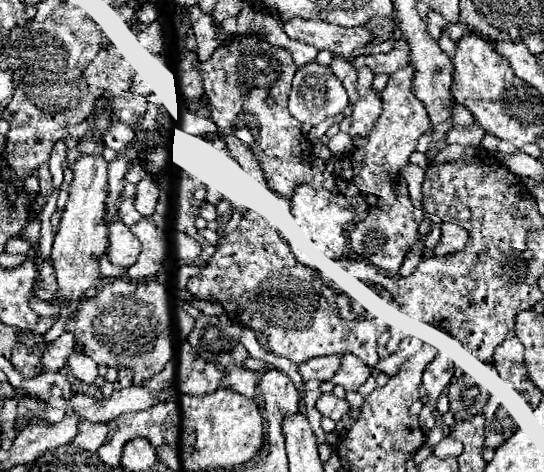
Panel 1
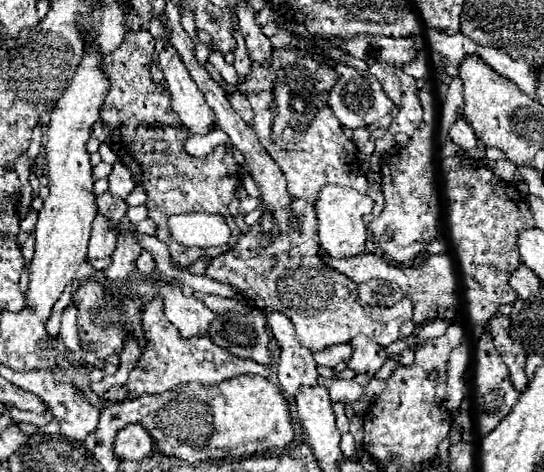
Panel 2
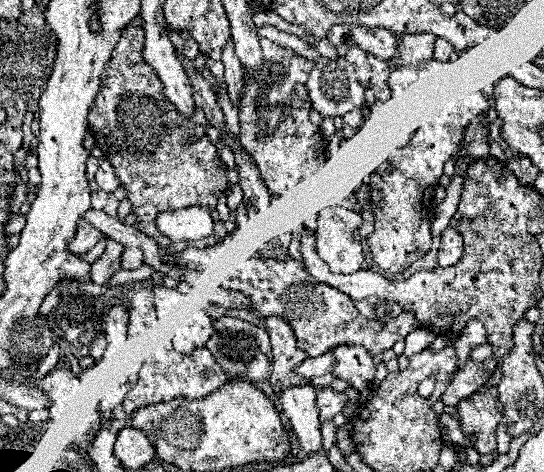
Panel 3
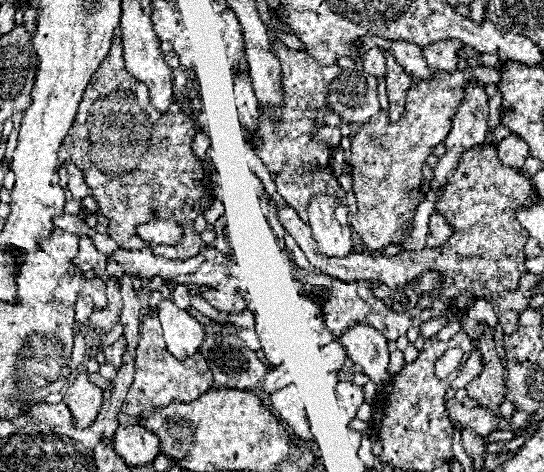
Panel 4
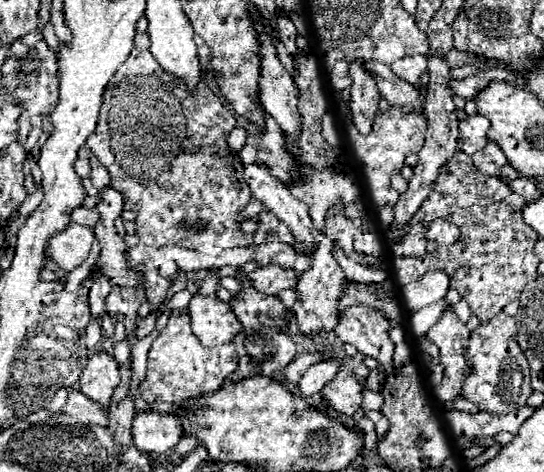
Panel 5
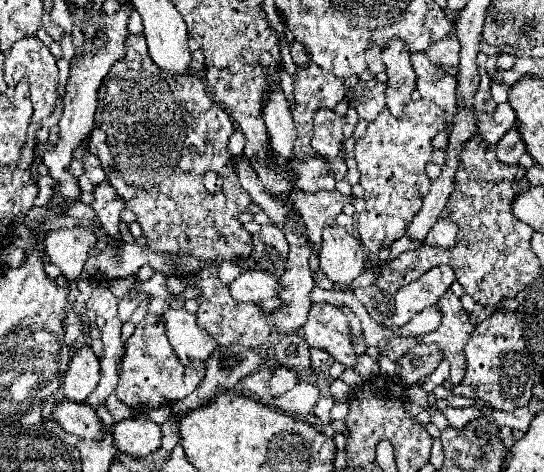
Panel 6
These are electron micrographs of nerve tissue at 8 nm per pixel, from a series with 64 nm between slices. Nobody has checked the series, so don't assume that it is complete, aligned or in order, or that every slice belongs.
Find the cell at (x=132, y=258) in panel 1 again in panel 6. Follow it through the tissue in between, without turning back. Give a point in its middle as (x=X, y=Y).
(x=68, y=249)

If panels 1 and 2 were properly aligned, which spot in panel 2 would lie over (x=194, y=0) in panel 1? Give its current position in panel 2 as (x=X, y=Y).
(x=229, y=7)

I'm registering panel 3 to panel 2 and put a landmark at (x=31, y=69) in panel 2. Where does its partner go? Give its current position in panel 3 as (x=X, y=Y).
(x=14, y=59)

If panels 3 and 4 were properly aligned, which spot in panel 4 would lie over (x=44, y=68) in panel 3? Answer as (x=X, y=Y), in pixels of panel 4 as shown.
(x=31, y=80)

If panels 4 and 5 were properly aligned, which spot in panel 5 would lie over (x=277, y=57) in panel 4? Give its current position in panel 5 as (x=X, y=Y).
(x=283, y=59)

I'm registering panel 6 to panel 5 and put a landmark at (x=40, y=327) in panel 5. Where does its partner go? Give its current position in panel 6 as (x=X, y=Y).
(x=23, y=332)

